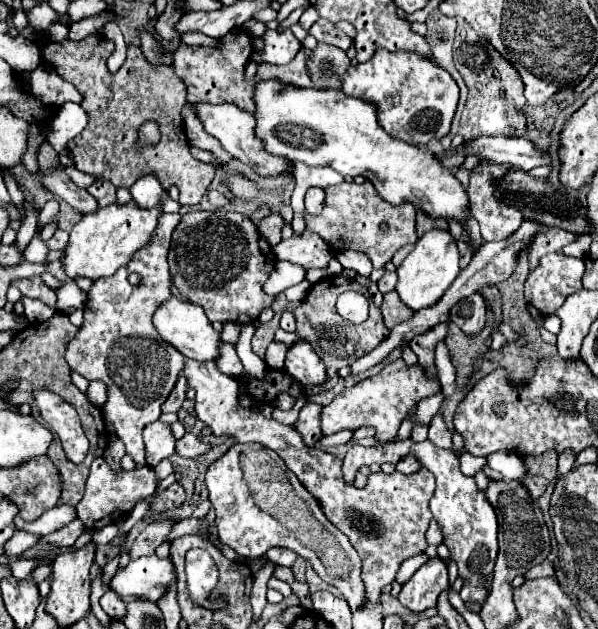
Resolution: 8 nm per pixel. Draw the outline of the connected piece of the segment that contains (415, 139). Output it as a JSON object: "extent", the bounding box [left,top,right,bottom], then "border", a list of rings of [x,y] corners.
{"extent":[342,49,460,145],"border":[[[378,49],[370,61],[352,65],[344,73],[342,93],[348,97],[356,97],[356,99],[362,99],[366,103],[372,103],[376,107],[376,113],[378,113],[378,123],[394,139],[406,141],[410,145],[426,145],[430,139],[440,139],[440,137],[448,135],[456,105],[458,105],[460,89],[446,69],[442,69],[438,63],[434,63],[432,59],[428,59],[424,55],[408,53],[408,51]]]}

